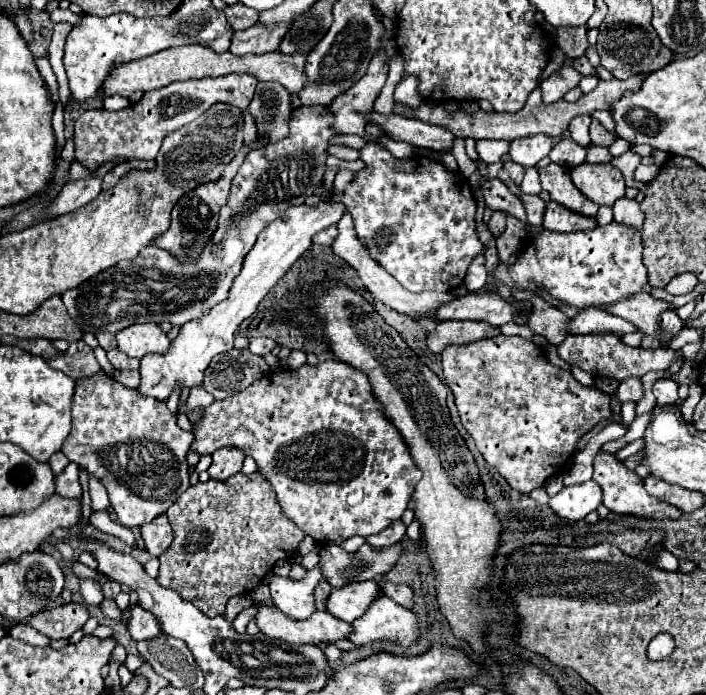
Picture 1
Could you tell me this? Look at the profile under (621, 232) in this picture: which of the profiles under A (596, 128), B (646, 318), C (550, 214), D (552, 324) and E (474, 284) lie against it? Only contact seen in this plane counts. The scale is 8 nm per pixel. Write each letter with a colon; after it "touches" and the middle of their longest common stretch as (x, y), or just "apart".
A: apart
B: touches (624, 299)
C: touches (571, 231)
D: touches (525, 290)
E: touches (486, 279)

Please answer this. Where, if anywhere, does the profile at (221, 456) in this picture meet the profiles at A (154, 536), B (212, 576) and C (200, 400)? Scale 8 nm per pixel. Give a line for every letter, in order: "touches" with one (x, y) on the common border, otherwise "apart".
A: apart
B: touches (227, 479)
C: apart

